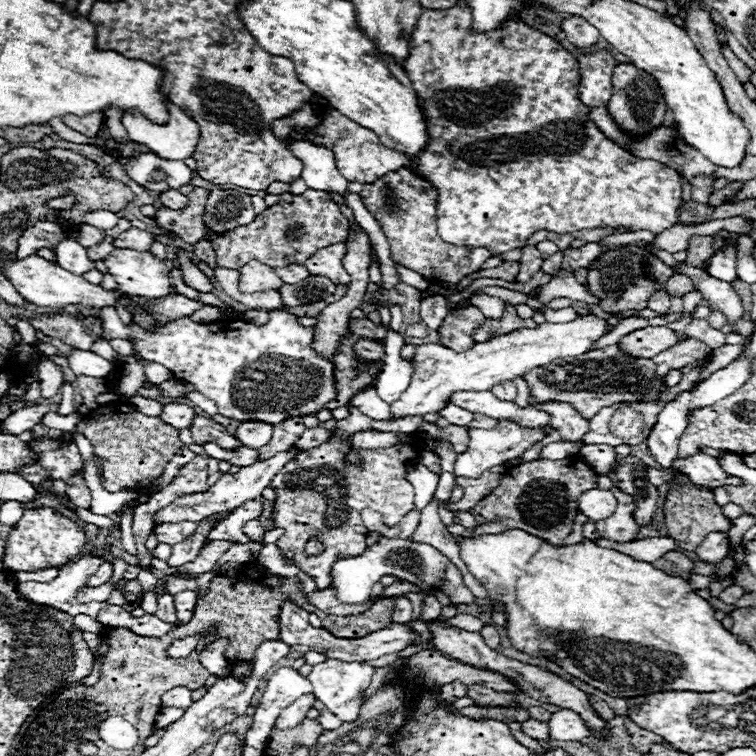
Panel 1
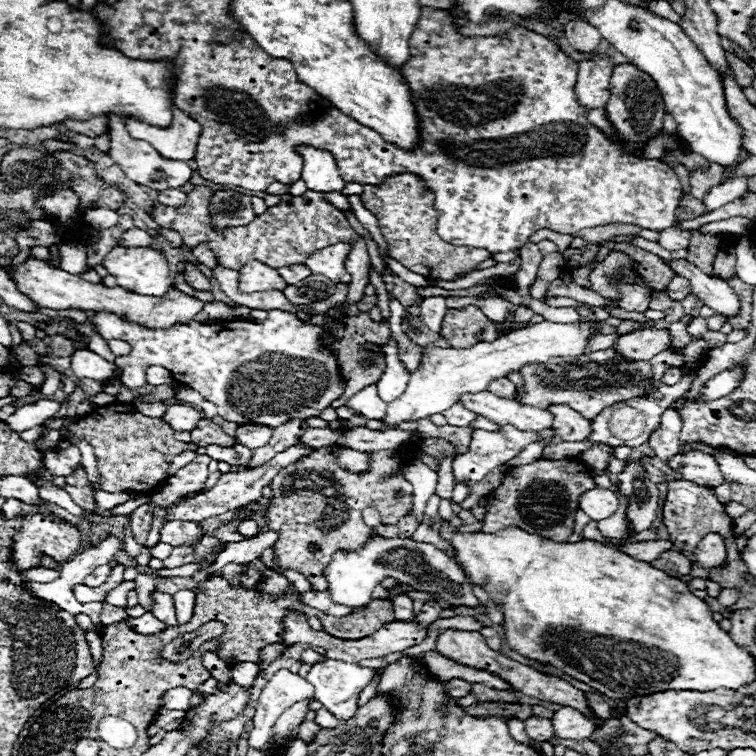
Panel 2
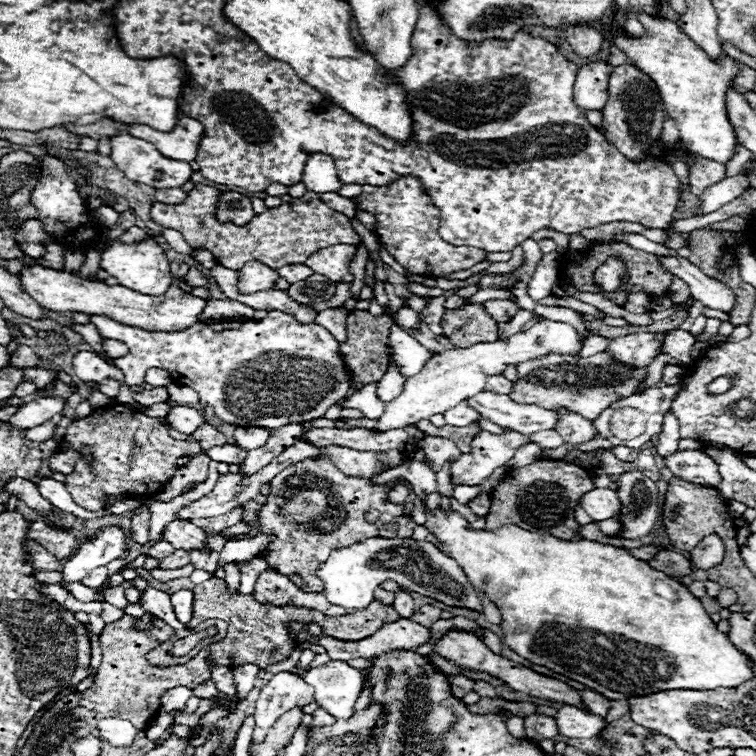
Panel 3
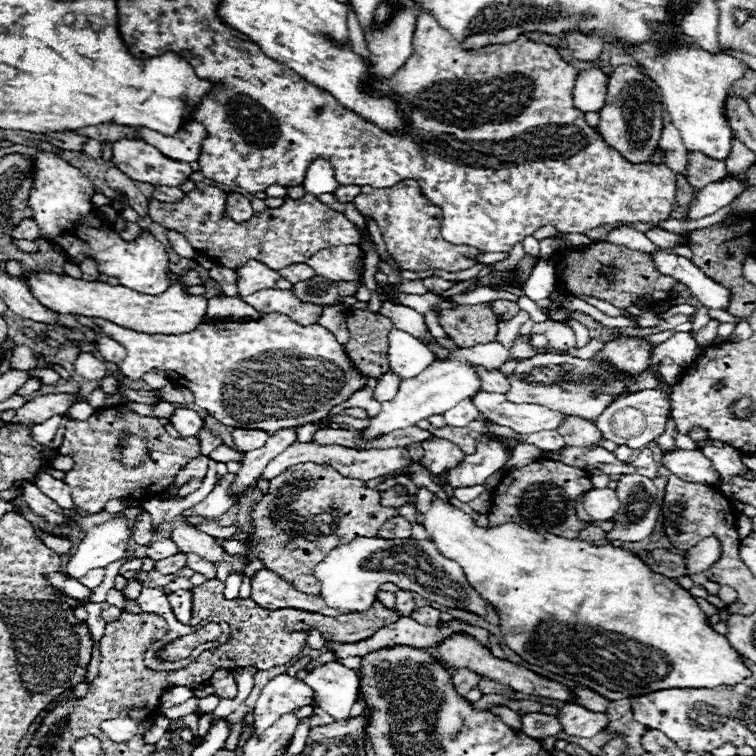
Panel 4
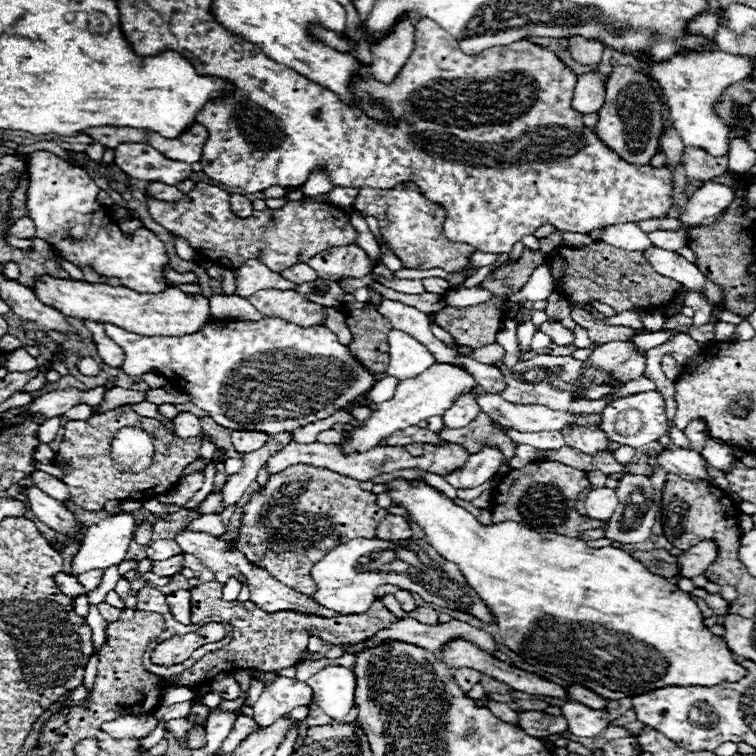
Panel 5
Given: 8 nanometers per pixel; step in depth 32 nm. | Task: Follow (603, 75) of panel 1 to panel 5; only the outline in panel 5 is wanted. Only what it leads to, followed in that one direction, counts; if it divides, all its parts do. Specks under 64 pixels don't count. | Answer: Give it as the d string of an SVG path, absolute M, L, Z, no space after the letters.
M590 72L590 74L582 74L576 82L574 88L574 98L572 98L572 108L580 114L592 114L598 112L604 104L604 80Z

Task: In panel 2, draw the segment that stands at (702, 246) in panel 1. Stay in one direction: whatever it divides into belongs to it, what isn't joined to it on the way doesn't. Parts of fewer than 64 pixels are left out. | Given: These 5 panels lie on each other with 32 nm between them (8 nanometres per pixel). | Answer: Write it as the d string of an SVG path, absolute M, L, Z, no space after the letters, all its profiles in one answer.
M692 232L690 246L688 246L688 262L704 270L708 276L714 274L714 258L724 246L736 246L740 238L734 238L732 234L720 236L720 234L702 234L702 232Z

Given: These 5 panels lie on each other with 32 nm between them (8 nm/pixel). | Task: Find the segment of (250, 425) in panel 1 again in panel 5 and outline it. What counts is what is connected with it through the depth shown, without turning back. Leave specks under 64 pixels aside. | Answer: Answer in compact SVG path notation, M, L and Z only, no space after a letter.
M232 432L232 444L234 450L240 454L248 454L252 450L260 450L260 446L264 446L268 442L268 434L260 434L260 432Z

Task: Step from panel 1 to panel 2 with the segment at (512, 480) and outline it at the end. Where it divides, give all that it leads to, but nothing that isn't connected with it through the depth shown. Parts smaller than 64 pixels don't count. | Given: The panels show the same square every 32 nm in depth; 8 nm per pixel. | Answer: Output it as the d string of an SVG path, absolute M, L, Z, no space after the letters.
M536 460L520 468L510 468L502 484L488 496L488 512L484 516L482 532L518 526L530 534L564 542L574 532L574 512L580 494L592 490L592 486L596 486L592 472L576 460Z

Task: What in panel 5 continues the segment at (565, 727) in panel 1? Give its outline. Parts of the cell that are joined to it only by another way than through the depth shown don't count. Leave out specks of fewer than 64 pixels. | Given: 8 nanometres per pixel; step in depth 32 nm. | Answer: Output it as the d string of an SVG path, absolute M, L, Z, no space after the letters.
M568 700L562 706L562 716L568 720L568 732L570 734L586 736L586 738L600 734L610 724L608 708L594 710L594 708L580 704L580 702L574 702L574 700Z

